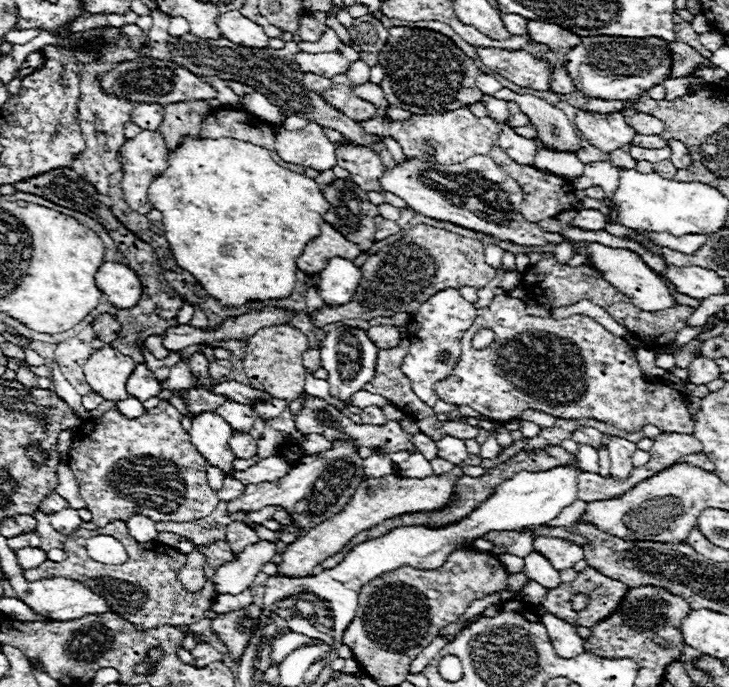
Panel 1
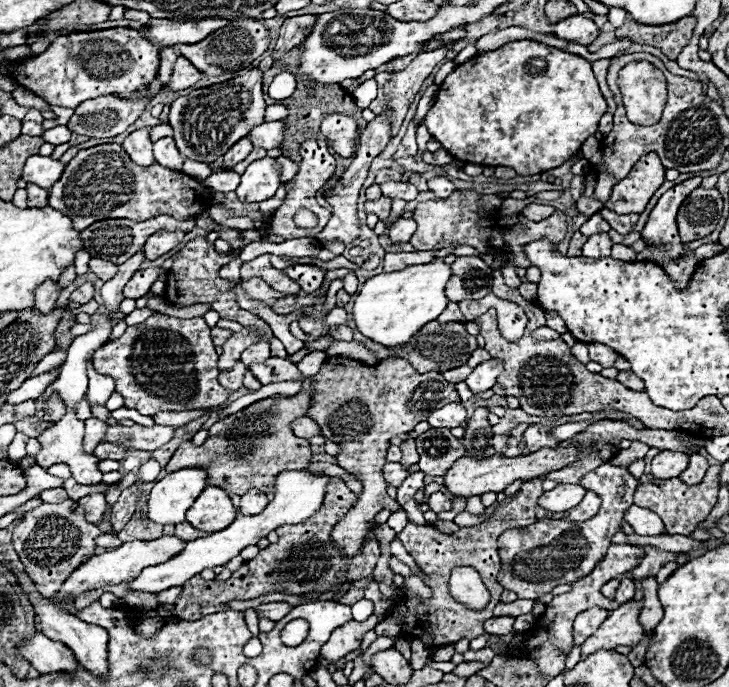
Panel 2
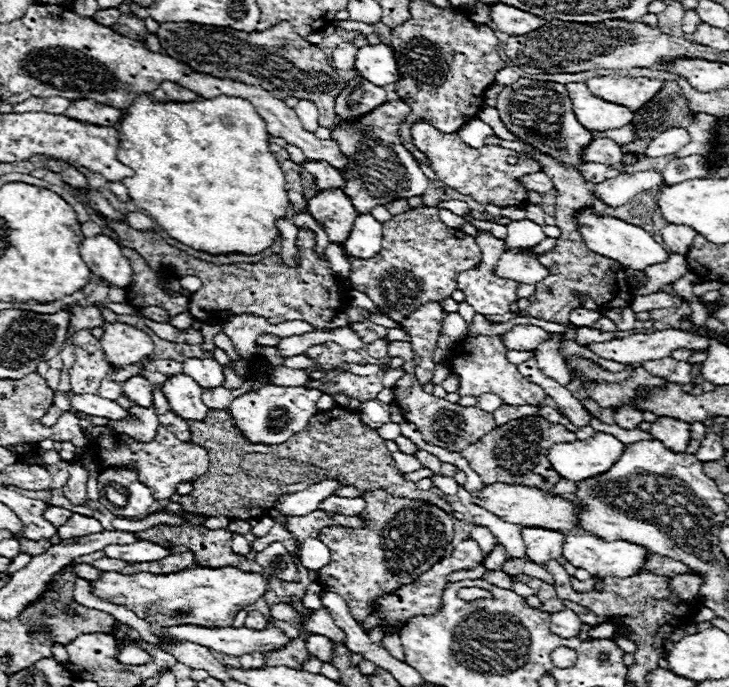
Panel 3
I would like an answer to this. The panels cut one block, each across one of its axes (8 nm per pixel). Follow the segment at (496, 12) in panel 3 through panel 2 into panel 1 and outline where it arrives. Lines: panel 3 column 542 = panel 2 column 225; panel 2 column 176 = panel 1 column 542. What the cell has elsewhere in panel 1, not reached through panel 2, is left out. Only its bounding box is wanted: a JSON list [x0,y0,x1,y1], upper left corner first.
[526,20,580,52]

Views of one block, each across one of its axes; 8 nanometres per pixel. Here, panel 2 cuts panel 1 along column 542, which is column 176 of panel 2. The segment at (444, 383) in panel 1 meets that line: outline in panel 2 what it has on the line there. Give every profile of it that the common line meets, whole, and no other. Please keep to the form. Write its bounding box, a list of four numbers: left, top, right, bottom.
[92,312,232,416]

